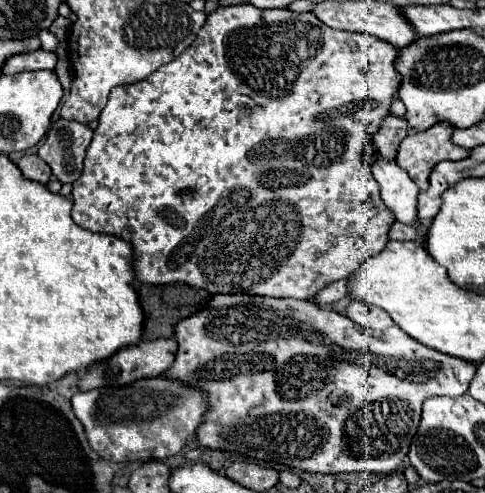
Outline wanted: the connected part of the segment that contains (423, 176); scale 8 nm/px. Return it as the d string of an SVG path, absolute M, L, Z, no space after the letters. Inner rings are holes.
M437 122L425 132L407 136L397 154L397 164L411 176L419 190L427 190L429 174L435 164L441 160L463 160L469 156L469 150L451 142L453 126L449 122Z

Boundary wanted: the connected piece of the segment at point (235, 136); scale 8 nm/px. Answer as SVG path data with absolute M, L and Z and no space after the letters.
M237 4L237 6L219 6L213 14L207 16L207 22L203 24L203 28L199 30L195 42L181 54L177 56L173 62L165 64L163 68L159 68L157 72L153 72L151 76L147 76L141 82L135 84L125 84L125 86L115 86L109 94L109 102L103 108L101 116L99 116L99 126L93 132L93 140L87 148L87 156L85 156L85 166L81 176L73 182L73 220L77 226L91 230L91 232L107 232L107 234L115 234L119 238L123 238L125 242L129 242L135 250L135 266L137 266L137 280L145 282L145 284L189 284L195 288L203 288L211 294L255 294L255 296L271 296L271 298L297 298L297 300L311 300L323 286L329 286L335 280L343 280L347 278L353 270L357 270L367 258L371 258L373 254L379 254L379 250L383 250L383 246L387 244L387 232L389 226L395 222L395 218L391 218L391 212L387 210L387 206L383 206L383 200L379 196L379 184L373 178L371 172L371 160L375 158L371 154L371 138L373 134L379 132L383 120L387 118L387 114L391 112L391 104L393 100L397 100L399 96L399 86L401 86L401 74L397 72L397 56L399 50L395 46L391 46L389 42L383 42L375 36L369 34L359 34L359 32L345 32L345 30L333 30L329 26L325 26L319 18L315 18L315 14L307 12L307 14L299 14L299 12L291 12L289 8L269 8L269 10L261 10L255 8L251 4Z

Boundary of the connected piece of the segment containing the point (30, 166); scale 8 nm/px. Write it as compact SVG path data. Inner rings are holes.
M29 154L29 156L23 156L17 166L21 168L23 176L29 178L29 180L37 180L41 184L47 184L51 180L51 168L47 166L47 162L43 162L39 156L35 154Z

